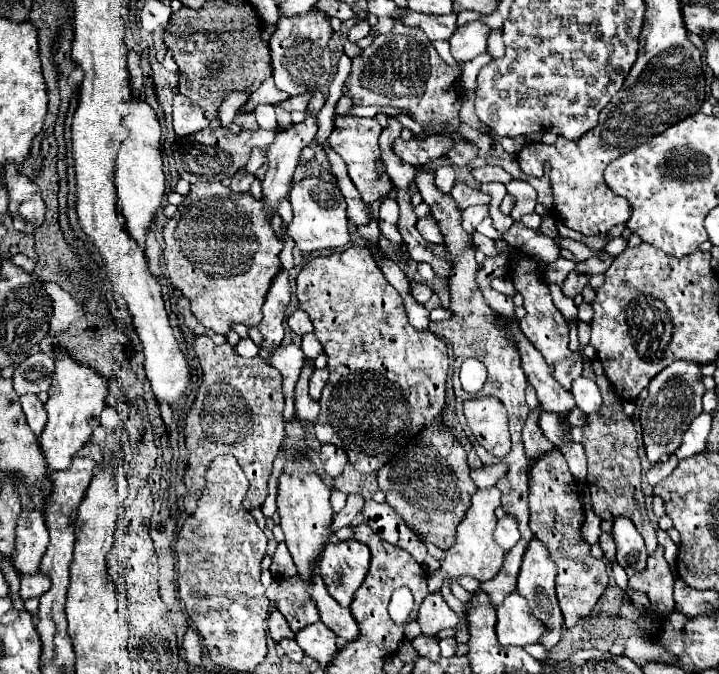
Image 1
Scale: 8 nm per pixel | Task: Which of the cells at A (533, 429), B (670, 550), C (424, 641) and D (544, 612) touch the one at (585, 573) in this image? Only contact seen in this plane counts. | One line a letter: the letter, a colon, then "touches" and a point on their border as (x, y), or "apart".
A: touches (541, 454)
B: apart
C: apart
D: touches (556, 576)

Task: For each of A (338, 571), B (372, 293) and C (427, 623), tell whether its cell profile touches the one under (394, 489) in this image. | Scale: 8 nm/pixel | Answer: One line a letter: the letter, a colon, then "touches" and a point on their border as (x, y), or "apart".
A: apart
B: touches (426, 426)
C: apart

